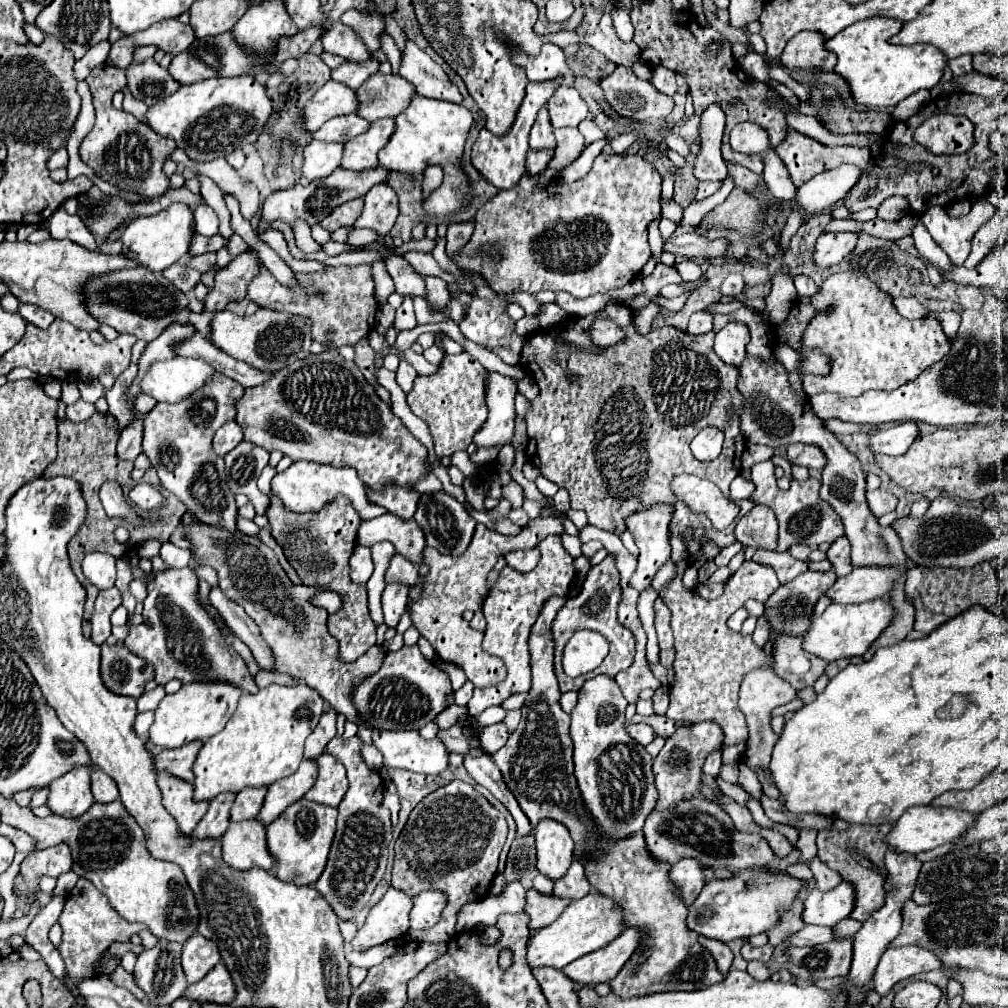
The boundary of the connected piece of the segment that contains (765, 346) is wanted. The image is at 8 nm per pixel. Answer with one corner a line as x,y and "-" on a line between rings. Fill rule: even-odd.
738,309
728,315
714,315
714,331
718,333
720,327
724,327
730,321
742,321
750,329
750,343
748,353
754,357
762,357
766,361
772,361
772,349
770,349
770,329
764,323
760,313
754,313
750,309

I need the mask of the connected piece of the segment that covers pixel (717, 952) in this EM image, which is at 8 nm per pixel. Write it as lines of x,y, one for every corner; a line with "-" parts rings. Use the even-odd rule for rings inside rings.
700,937
700,943
712,953
716,965
718,965
718,971
722,975
726,975
730,971
730,965
732,965
732,951
728,945
724,945
722,941
714,941
714,939
706,939
706,937

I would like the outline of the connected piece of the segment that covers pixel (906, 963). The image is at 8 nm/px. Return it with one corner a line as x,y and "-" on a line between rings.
920,945
906,947
888,947
880,957
880,963
874,973
874,987
880,995
886,995
898,981
908,979
918,973
940,969
940,961
928,949

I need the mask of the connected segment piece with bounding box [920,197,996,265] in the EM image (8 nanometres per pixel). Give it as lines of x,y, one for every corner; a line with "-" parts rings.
982,197
972,203
972,211
968,215
958,219
950,219
942,207
932,207
920,216
920,220
939,247
950,257
950,261
954,265
962,265
970,255
970,243
976,229
991,219
995,211
995,207

